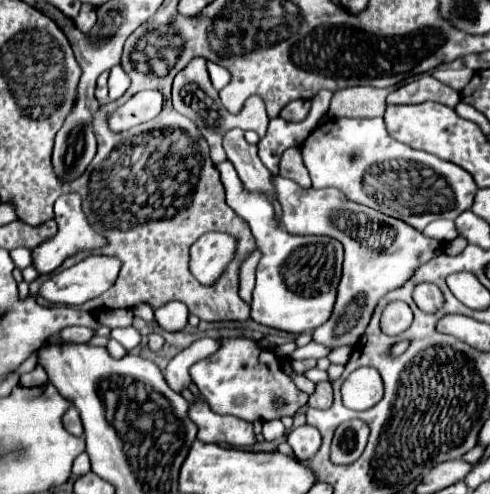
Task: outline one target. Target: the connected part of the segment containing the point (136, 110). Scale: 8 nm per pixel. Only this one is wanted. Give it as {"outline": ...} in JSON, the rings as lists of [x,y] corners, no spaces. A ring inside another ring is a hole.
{"outline":[[[157,91],[135,93],[123,105],[123,109],[115,111],[113,131],[125,131],[125,129],[131,129],[139,123],[145,123],[145,121],[153,119],[161,111],[161,105],[163,105],[163,97]]]}

